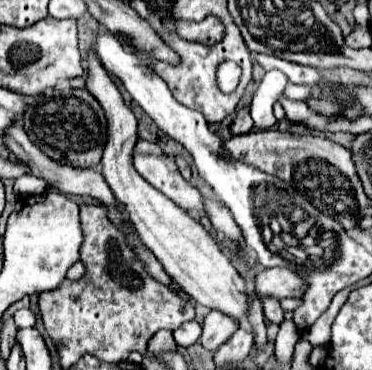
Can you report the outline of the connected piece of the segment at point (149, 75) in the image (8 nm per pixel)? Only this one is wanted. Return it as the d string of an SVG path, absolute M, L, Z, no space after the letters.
M99 34L95 38L95 52L99 52L99 60L103 62L103 66L125 84L131 98L155 120L155 124L167 136L181 142L189 150L201 178L215 190L219 200L231 210L235 222L243 230L247 246L257 254L259 264L265 266L265 268L271 268L271 266L291 268L291 262L287 262L279 254L273 254L273 252L267 250L267 246L263 244L261 226L259 226L257 218L253 216L253 188L255 188L255 184L267 183L267 180L271 177L261 170L255 170L253 166L249 166L245 162L239 162L239 160L231 158L229 150L223 146L223 140L215 132L209 130L209 124L203 118L203 114L179 104L173 98L171 90L167 88L165 80L159 78L155 74L155 70L151 70L151 66L145 60L137 58L137 54L131 54L127 48L123 48L123 44L117 38L111 38L111 34Z

